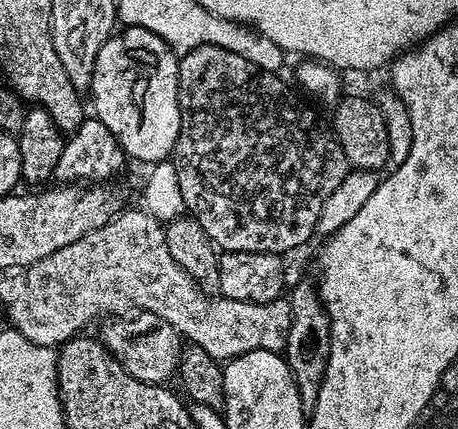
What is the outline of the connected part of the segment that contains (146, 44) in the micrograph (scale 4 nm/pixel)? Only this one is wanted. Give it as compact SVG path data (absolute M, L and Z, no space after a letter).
M129 26L120 29L107 39L107 43L97 52L97 64L93 68L93 78L89 87L91 102L95 105L94 117L100 118L113 132L128 159L154 164L172 157L177 136L181 128L179 111L179 58L171 51L171 45L161 36L145 28Z

